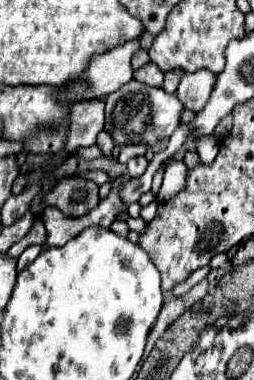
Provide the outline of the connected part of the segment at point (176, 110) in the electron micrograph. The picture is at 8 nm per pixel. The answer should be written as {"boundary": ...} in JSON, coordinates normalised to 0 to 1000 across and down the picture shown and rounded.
{"boundary":[[[516,211],[484,221],[461,242],[429,247],[413,263],[413,342],[445,358],[461,379],[539,379],[571,374],[602,384],[618,368],[665,363],[689,337],[713,326],[720,274],[689,247],[642,242],[642,232],[571,232],[571,221],[539,221]]]}

